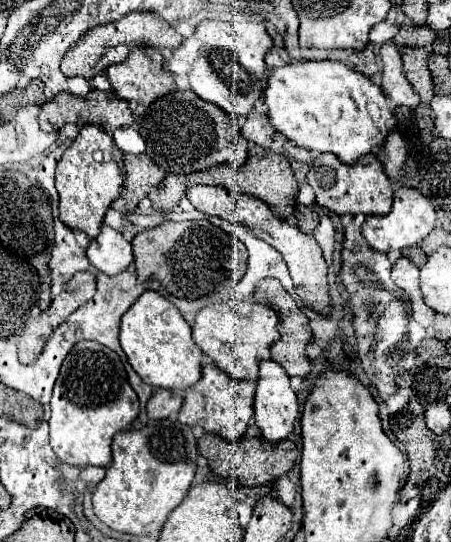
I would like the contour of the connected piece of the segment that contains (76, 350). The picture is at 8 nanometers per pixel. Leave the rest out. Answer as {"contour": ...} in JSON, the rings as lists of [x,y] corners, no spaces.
{"contour":[[[78,342],[68,352],[60,376],[54,386],[52,394],[52,416],[50,416],[50,444],[56,452],[56,456],[72,466],[108,466],[110,464],[110,444],[112,436],[116,432],[128,430],[132,422],[138,416],[138,396],[128,384],[126,370],[120,362],[120,356],[116,356],[114,350],[98,344],[98,342]]]}

